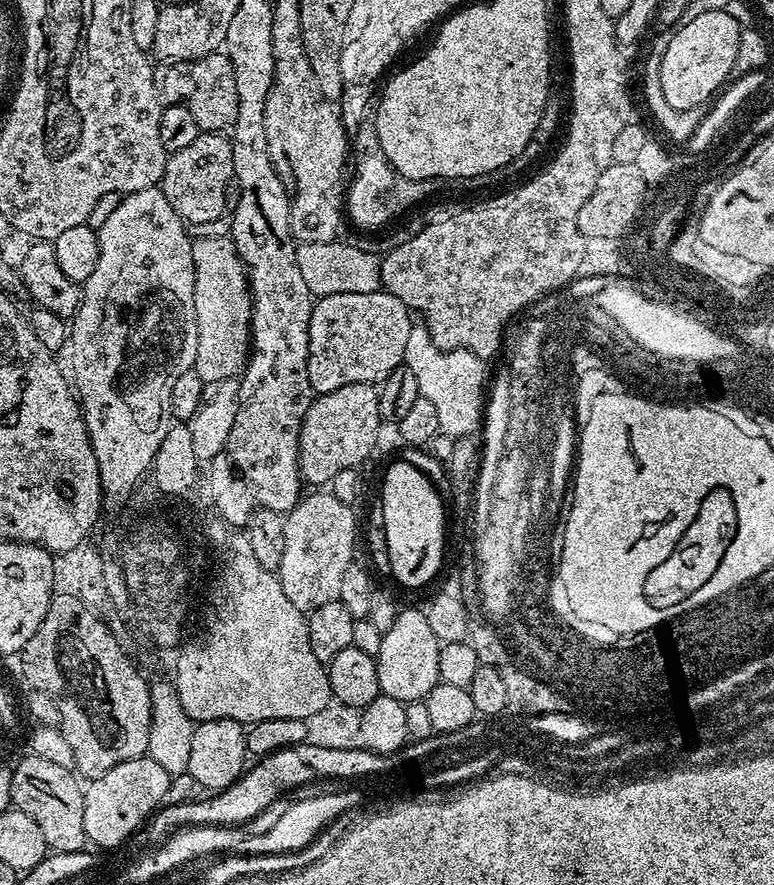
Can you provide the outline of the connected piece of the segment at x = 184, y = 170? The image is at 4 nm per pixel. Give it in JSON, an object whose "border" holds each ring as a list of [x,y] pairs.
{"border":[[[201,132],[190,146],[169,155],[158,186],[166,194],[166,202],[174,206],[185,225],[212,224],[220,215],[225,215],[230,185],[234,180],[233,170],[231,139],[219,132]]]}

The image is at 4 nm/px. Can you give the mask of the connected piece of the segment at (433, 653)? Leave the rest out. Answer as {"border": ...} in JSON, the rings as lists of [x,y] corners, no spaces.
{"border":[[[401,607],[394,618],[394,626],[383,632],[382,650],[376,655],[378,666],[378,686],[381,693],[395,700],[423,700],[440,683],[438,660],[441,642],[430,630],[427,611],[416,608]]]}

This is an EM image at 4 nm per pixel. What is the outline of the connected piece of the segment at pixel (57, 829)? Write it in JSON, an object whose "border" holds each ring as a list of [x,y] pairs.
{"border":[[[31,754],[25,757],[25,760],[23,757],[13,770],[10,782],[11,807],[34,818],[38,830],[42,830],[42,838],[46,838],[52,852],[85,851],[86,837],[82,822],[85,789],[77,773],[72,768],[63,768],[55,765],[54,762],[45,762],[43,758]]]}

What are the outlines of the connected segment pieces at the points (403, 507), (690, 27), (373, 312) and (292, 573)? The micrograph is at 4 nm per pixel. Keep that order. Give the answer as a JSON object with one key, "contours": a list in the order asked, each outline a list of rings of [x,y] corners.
{"contours":[[[[400,460],[384,472],[378,503],[386,518],[386,546],[390,554],[390,576],[404,588],[424,588],[435,581],[445,567],[444,504],[434,485],[420,468]]],[[[722,10],[707,11],[686,26],[675,29],[666,54],[662,54],[658,73],[662,94],[666,94],[666,102],[670,102],[674,110],[690,112],[699,109],[704,106],[700,104],[709,99],[708,104],[729,83],[738,58],[741,29],[741,21]]],[[[386,291],[370,294],[330,294],[321,296],[312,305],[310,314],[310,350],[308,351],[308,369],[310,386],[313,393],[338,390],[351,384],[379,385],[394,371],[404,364],[406,342],[414,327],[413,313],[394,294]]],[[[320,490],[317,496],[305,495],[300,503],[287,513],[284,525],[286,526],[286,547],[282,553],[282,562],[278,569],[280,585],[286,590],[286,598],[298,606],[302,613],[314,611],[318,606],[326,606],[326,602],[340,599],[342,577],[346,570],[354,563],[352,556],[356,552],[356,516],[353,505],[343,504],[332,495],[331,491]]]]}

